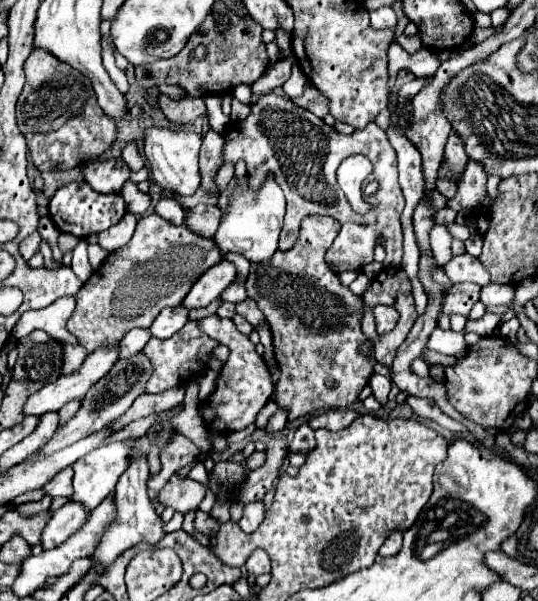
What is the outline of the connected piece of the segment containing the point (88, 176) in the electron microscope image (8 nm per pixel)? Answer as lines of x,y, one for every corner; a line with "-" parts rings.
107,159
85,167
85,181
99,193
121,193
129,177
131,169
121,159

